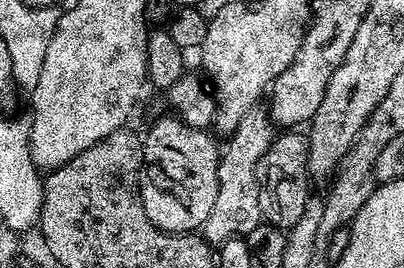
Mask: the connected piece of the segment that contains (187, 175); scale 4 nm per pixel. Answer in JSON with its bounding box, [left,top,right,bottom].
[140,115,221,233]

